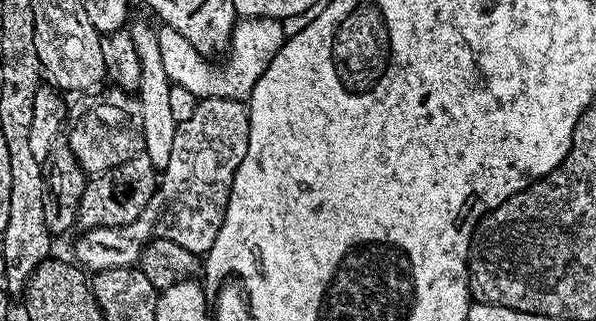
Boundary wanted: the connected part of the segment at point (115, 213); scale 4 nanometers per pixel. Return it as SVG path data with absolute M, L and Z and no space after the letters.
M144 153L131 157L131 161L123 161L123 165L115 165L115 169L107 169L86 182L77 210L77 223L85 229L90 227L119 229L135 221L139 213L143 213L143 209L155 197L158 186L159 173L155 165L151 165L151 157Z

